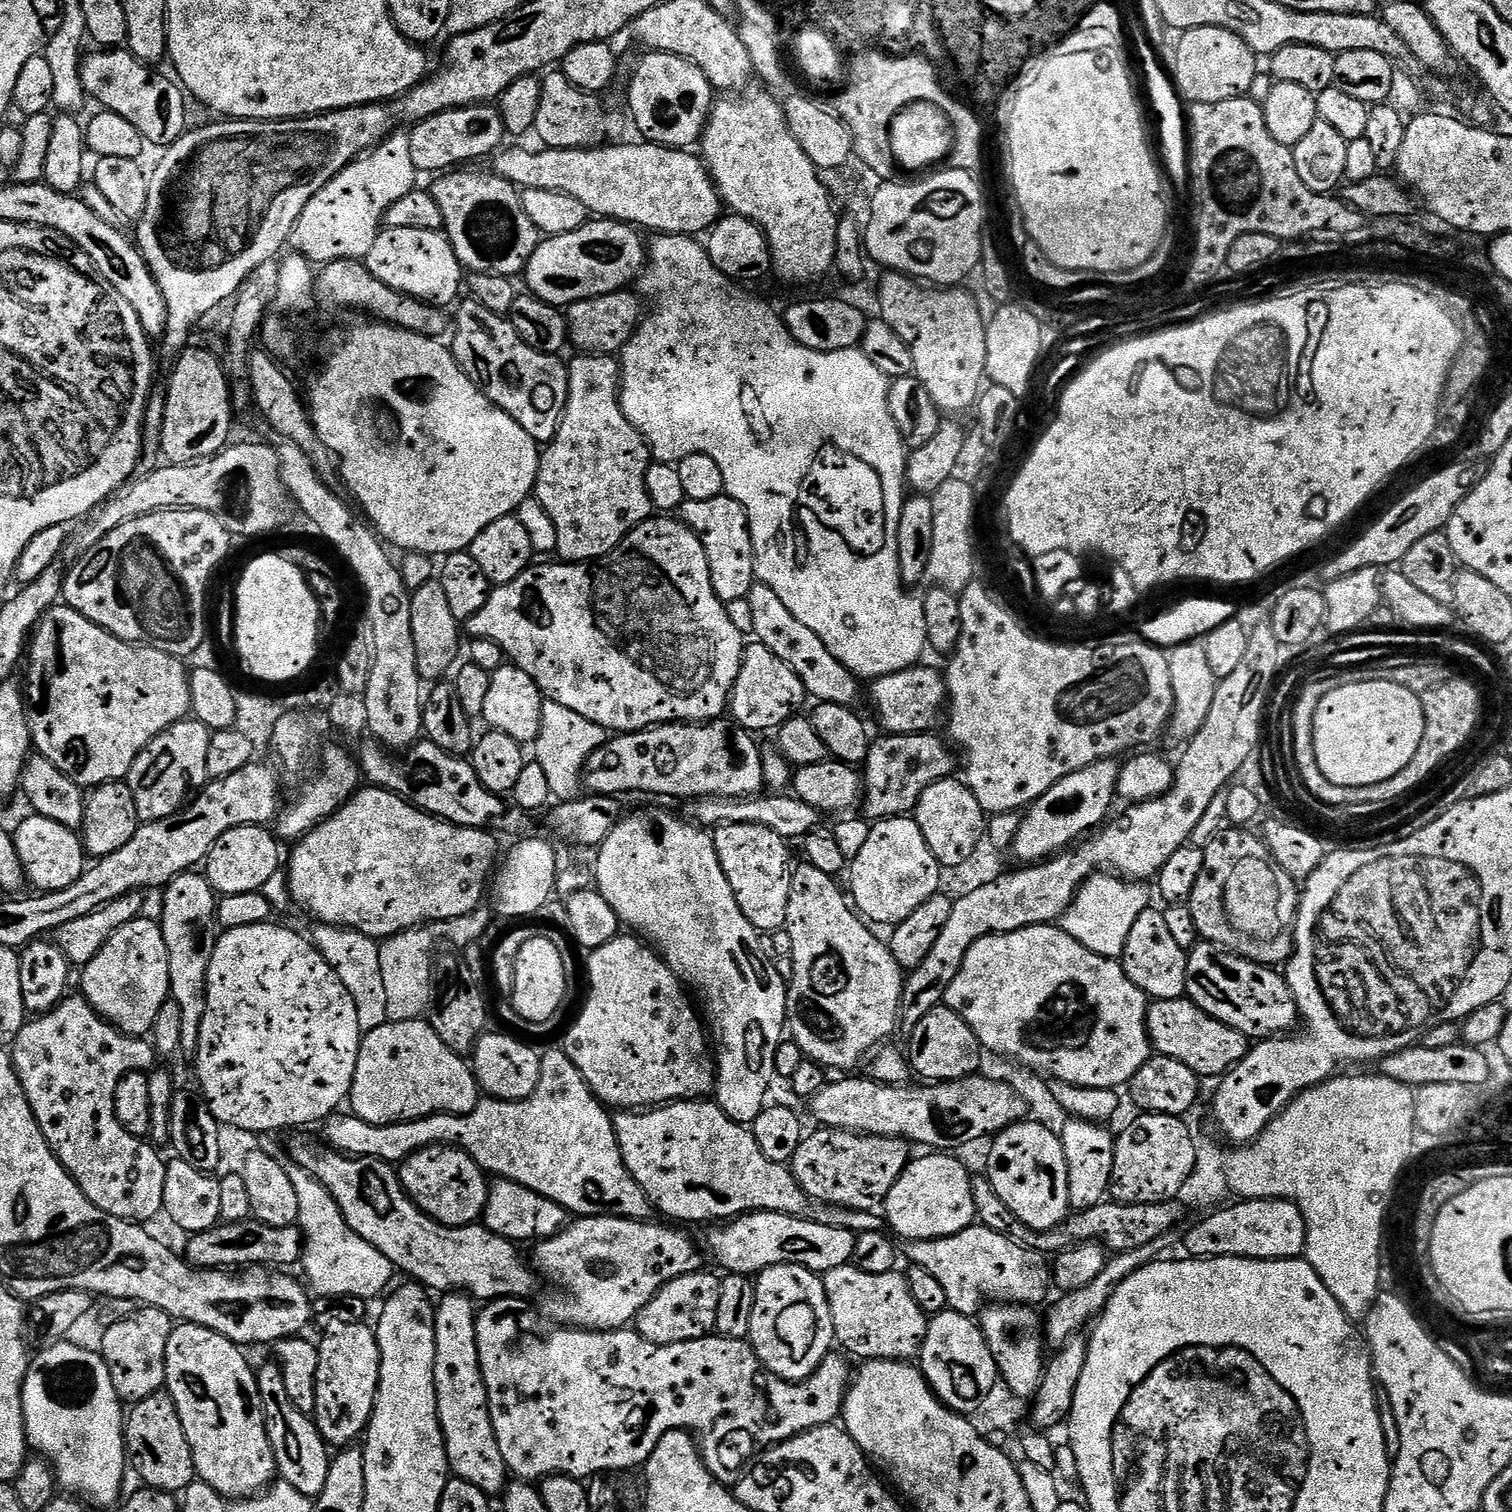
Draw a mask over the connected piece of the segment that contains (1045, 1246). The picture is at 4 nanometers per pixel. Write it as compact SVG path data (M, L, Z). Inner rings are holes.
M980 1174L973 1179L972 1193L979 1227L994 1230L994 1234L1002 1234L1024 1248L1033 1248L1035 1252L1045 1254L1059 1254L1083 1244L1101 1245L1112 1254L1138 1250L1138 1246L1148 1246L1150 1242L1154 1242L1154 1238L1162 1238L1162 1234L1179 1229L1180 1219L1186 1213L1185 1206L1176 1200L1167 1200L1161 1204L1105 1202L1069 1215L1068 1219L1057 1228L1039 1232L1023 1224L1014 1214L1014 1210L1010 1210L1010 1206L1006 1206L1006 1202L998 1198L987 1175Z

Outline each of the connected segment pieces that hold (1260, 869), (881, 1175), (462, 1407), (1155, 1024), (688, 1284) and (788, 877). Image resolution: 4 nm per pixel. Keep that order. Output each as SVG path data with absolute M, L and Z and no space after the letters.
M1224 826L1213 836L1209 844L1203 845L1204 861L1202 874L1194 882L1194 890L1186 901L1186 907L1198 926L1200 936L1209 944L1220 944L1235 956L1253 960L1269 966L1283 965L1292 956L1296 947L1296 915L1300 909L1301 889L1298 881L1290 878L1286 870L1276 865L1268 855L1263 839L1247 827Z
M823 1126L809 1131L790 1161L796 1181L806 1190L808 1199L817 1204L871 1212L879 1209L890 1194L894 1182L907 1170L909 1141L889 1136L865 1136L841 1128Z
M460 1290L449 1291L441 1295L439 1300L435 1305L436 1317L434 1318L434 1386L437 1388L437 1416L444 1435L448 1466L455 1479L470 1482L470 1486L478 1486L478 1490L485 1492L489 1498L496 1498L503 1493L509 1483L510 1473L502 1458L502 1450L498 1450L498 1442L488 1409L488 1391L480 1369L478 1342L476 1341L478 1308L473 1297Z
M1187 998L1178 1000L1152 1000L1148 1006L1148 1041L1159 1055L1174 1058L1182 1066L1190 1066L1197 1076L1223 1077L1242 1058L1246 1058L1250 1047L1248 1037L1226 1022L1218 1022L1206 1010L1202 1010L1194 1001Z
M707 1270L691 1272L685 1276L674 1278L668 1284L663 1284L656 1291L656 1296L642 1306L642 1310L637 1314L634 1321L634 1331L646 1342L654 1342L662 1346L670 1346L674 1342L690 1342L703 1336L710 1336L715 1333L716 1319L718 1318L718 1294L720 1293L721 1277L711 1276Z
M722 824L719 828L711 833L712 841L714 842L714 850L718 854L718 862L722 866L722 874L726 874L726 882L730 882L730 890L734 890L734 898L738 902L738 906L742 910L742 914L746 914L746 918L756 931L761 934L767 932L776 932L785 927L788 923L788 903L790 902L790 882L792 881L792 872L790 864L788 868L788 848L789 845L778 834L774 834L774 830L770 830L766 826L758 826L757 824Z

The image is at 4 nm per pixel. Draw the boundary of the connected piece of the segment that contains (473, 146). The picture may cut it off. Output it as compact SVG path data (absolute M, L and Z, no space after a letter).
M472 104L468 108L451 108L445 112L436 112L430 118L419 121L413 131L407 133L410 142L411 161L417 173L432 172L443 174L457 166L464 166L467 160L480 160L483 156L491 157L505 143L506 133L499 111L488 104Z

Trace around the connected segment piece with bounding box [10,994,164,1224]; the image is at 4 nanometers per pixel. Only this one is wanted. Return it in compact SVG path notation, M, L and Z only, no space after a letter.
M65 995L52 1011L25 1022L18 1038L10 1045L12 1065L20 1075L30 1110L46 1142L51 1146L52 1153L75 1178L76 1185L90 1202L119 1220L146 1224L163 1211L162 1166L146 1160L147 1143L121 1126L113 1102L120 1079L127 1072L147 1073L155 1065L152 1063L158 1059L158 1053L147 1039L119 1032L113 1024L96 1015L84 995L72 995Z

